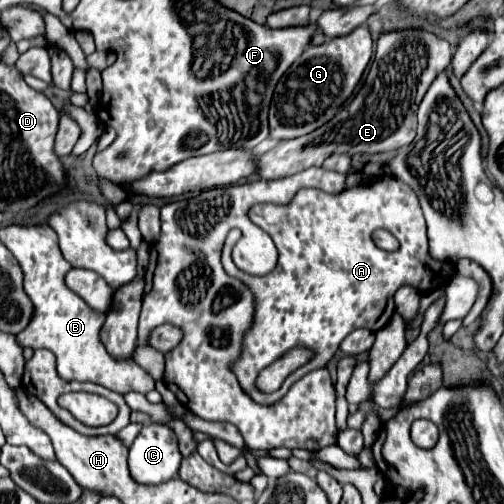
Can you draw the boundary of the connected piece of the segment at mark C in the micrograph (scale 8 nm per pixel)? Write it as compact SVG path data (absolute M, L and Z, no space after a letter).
M151 423L141 429L129 449L129 471L135 481L157 485L173 479L181 465L177 437L167 425Z

